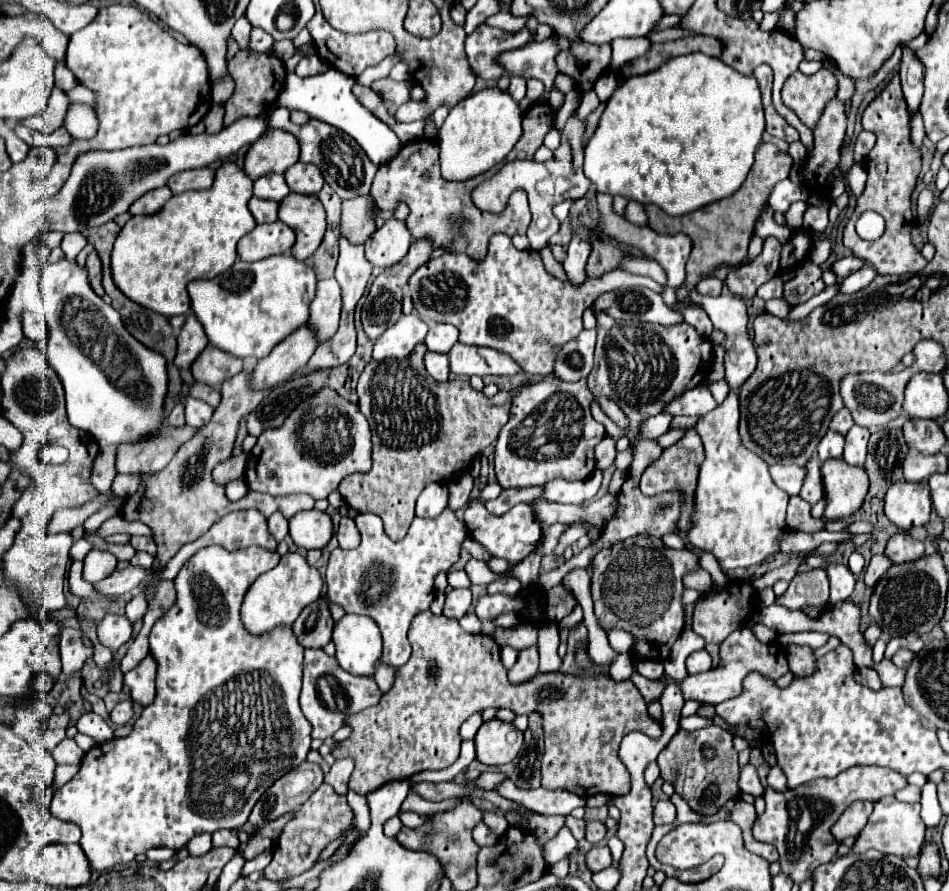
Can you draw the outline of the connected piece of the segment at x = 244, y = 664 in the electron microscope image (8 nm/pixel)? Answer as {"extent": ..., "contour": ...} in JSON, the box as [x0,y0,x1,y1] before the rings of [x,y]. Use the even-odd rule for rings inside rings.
{"extent":[52,544,310,872],"contour":[[[214,544],[198,550],[180,568],[174,580],[178,600],[172,606],[172,614],[196,614],[196,618],[172,618],[164,614],[154,624],[150,632],[150,654],[158,664],[154,702],[142,710],[134,722],[134,730],[126,738],[112,738],[90,748],[82,758],[78,774],[54,790],[52,814],[80,826],[80,846],[92,870],[106,872],[118,864],[128,864],[150,848],[180,850],[190,838],[202,832],[244,826],[254,802],[278,778],[306,760],[310,722],[298,704],[304,648],[296,642],[290,626],[252,636],[244,630],[240,618],[236,618],[248,586],[256,576],[274,568],[278,560],[276,552],[264,548],[252,546],[228,552]],[[228,602],[232,602],[232,618],[228,618]]]}

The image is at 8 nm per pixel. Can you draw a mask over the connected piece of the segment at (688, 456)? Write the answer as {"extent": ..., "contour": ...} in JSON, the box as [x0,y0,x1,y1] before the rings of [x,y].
{"extent":[640,428,704,538],"contour":[[[690,428],[674,446],[666,448],[662,452],[662,456],[646,468],[646,472],[642,474],[642,480],[640,480],[640,490],[642,494],[646,496],[652,496],[652,494],[660,494],[660,492],[666,492],[666,490],[672,490],[672,488],[682,488],[684,490],[685,503],[682,507],[682,516],[680,516],[680,536],[684,538],[684,534],[688,534],[688,530],[692,528],[692,512],[694,494],[698,484],[698,470],[700,470],[700,464],[704,460],[704,450],[702,450],[702,440],[698,436],[698,432],[694,428]]]}

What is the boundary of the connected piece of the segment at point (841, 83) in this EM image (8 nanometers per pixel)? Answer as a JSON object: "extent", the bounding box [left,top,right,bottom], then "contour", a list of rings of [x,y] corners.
{"extent":[822,60,855,101],"contour":[[[827,60],[822,62],[822,66],[829,68],[838,81],[838,91],[836,97],[841,101],[850,101],[854,94],[855,86],[853,80],[843,75],[835,66],[827,64]]]}

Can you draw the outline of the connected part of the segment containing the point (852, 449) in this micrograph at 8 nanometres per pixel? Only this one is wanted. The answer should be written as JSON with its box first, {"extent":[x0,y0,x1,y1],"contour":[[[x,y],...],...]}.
{"extent":[844,426,870,466],"contour":[[[852,426],[846,434],[846,448],[844,448],[844,460],[854,466],[864,466],[866,460],[866,446],[868,446],[870,432],[864,426]]]}

